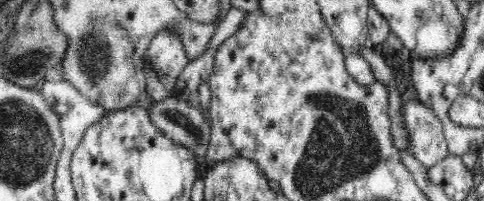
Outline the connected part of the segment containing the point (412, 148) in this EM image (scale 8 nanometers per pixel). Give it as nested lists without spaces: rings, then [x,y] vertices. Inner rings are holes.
[[[410,100],[400,106],[400,121],[407,136],[405,152],[427,169],[449,155],[443,124],[436,113],[420,100]]]

